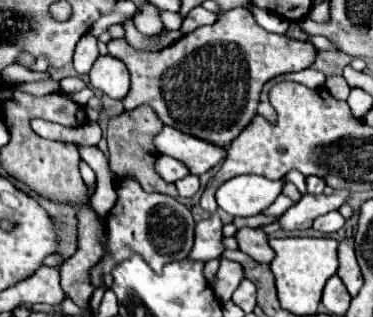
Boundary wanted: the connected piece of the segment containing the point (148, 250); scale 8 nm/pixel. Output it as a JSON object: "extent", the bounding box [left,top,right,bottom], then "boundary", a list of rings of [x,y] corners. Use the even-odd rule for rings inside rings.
{"extent":[91,181,193,285],"boundary":[[[125,181],[117,183],[117,203],[107,215],[107,235],[111,243],[111,255],[103,257],[99,267],[91,271],[91,279],[95,279],[95,285],[101,285],[101,273],[109,273],[109,269],[119,261],[131,255],[131,251],[139,251],[147,265],[159,273],[165,263],[173,261],[183,261],[189,257],[191,247],[193,247],[193,215],[191,211],[181,205],[177,199],[167,197],[167,195],[157,195],[157,193],[145,193],[139,189],[139,183],[135,181]]]}

